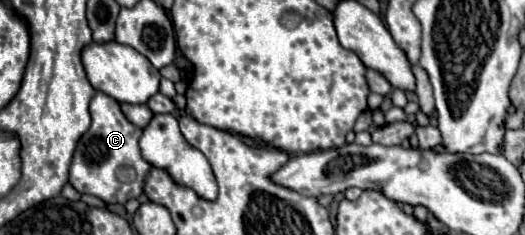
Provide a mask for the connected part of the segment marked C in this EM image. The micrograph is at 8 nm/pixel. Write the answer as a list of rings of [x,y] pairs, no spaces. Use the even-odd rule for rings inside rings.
[[[97,91],[91,99],[89,111],[91,127],[77,143],[73,163],[69,169],[69,183],[79,193],[95,195],[105,203],[127,203],[129,199],[141,195],[141,181],[145,179],[145,173],[149,173],[151,169],[151,165],[141,157],[141,129],[125,119],[119,103],[113,97],[101,91]]]

